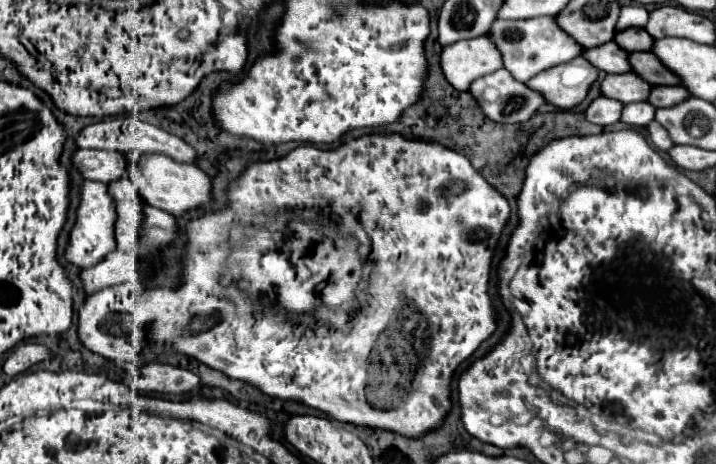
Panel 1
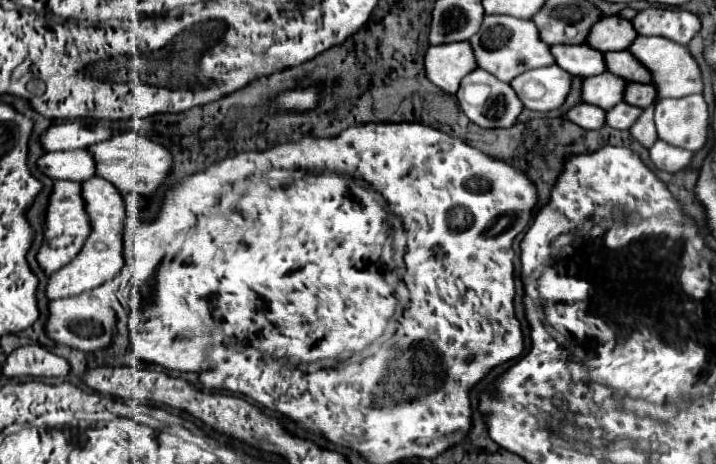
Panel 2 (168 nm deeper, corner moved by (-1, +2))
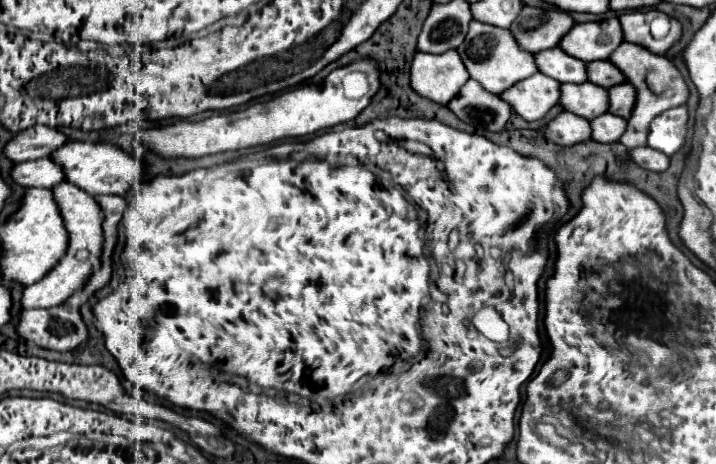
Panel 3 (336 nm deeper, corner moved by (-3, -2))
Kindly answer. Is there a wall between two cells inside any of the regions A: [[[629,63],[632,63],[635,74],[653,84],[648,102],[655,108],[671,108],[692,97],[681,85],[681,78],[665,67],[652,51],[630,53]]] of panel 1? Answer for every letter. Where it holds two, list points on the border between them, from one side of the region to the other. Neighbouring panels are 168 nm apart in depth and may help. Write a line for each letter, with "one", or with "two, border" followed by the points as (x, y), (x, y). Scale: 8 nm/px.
A: two, border (653, 85), (667, 85), (680, 85)

